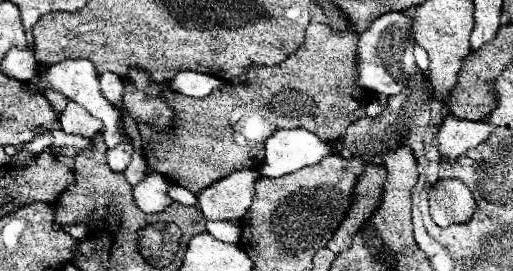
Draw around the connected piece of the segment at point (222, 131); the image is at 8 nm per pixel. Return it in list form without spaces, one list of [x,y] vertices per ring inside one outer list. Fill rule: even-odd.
[[[310,24],[306,28],[306,40],[300,50],[288,56],[276,66],[250,68],[232,82],[226,82],[218,92],[212,92],[206,98],[190,98],[178,92],[166,94],[170,106],[176,110],[178,126],[172,134],[158,134],[148,124],[140,124],[142,146],[146,152],[148,168],[170,176],[174,184],[184,186],[192,194],[212,186],[220,178],[240,170],[240,168],[260,168],[264,162],[264,140],[280,128],[306,128],[324,142],[342,140],[346,128],[360,118],[366,118],[366,106],[372,100],[372,94],[356,86],[356,32],[334,32],[326,24]]]

